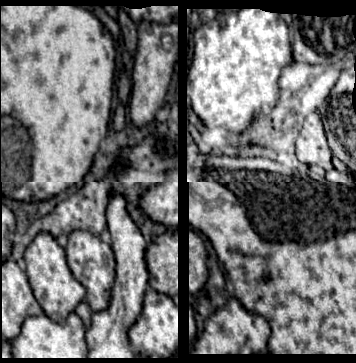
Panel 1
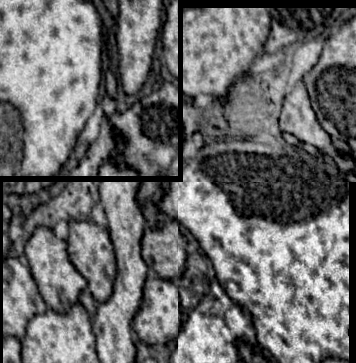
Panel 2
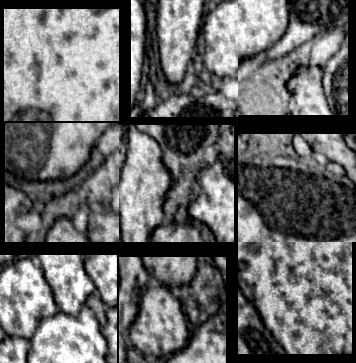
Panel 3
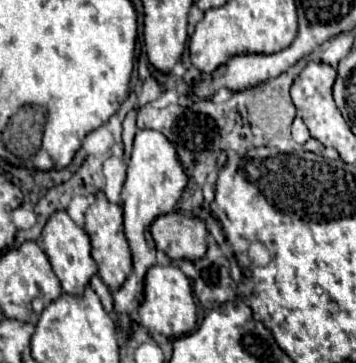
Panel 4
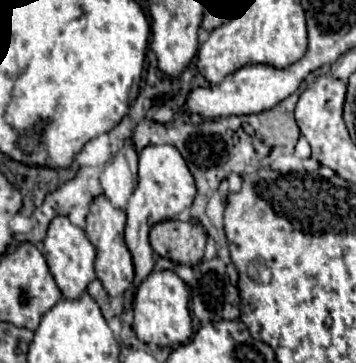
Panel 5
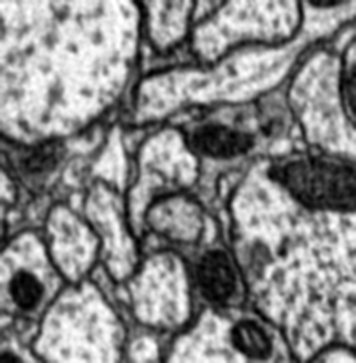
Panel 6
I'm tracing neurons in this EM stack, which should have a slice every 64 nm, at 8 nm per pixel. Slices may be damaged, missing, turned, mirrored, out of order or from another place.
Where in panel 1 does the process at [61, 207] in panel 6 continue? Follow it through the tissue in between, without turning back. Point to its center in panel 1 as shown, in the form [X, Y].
[58, 292]

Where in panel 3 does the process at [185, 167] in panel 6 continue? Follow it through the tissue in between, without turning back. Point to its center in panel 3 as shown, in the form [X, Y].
[145, 185]

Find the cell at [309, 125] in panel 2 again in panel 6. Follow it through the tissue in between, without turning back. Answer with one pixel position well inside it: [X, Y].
[316, 96]

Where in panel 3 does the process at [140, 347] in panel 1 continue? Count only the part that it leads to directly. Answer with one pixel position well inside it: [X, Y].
[160, 330]

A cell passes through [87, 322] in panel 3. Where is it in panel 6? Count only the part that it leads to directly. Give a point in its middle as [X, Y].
[81, 336]

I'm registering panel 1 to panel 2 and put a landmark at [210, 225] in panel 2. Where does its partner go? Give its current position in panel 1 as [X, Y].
[231, 234]

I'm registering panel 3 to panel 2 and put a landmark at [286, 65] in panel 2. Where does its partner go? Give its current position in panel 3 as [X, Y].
[302, 59]

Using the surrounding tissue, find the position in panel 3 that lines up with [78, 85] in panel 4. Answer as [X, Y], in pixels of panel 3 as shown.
[81, 93]

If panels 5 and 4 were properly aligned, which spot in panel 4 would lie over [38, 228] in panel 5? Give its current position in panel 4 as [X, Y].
[37, 220]

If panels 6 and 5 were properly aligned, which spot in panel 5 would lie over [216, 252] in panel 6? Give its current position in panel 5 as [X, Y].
[216, 267]

